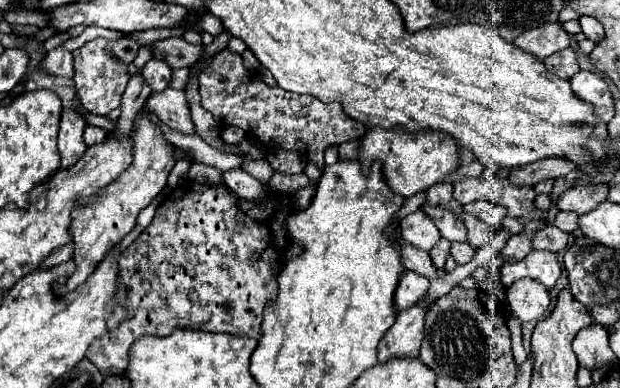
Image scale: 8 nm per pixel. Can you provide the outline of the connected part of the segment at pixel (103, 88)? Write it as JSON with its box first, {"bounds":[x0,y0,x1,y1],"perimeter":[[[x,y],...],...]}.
{"bounds":[74,37,138,115],"perimeter":[[[102,37],[84,43],[80,49],[74,51],[74,85],[78,89],[82,105],[96,115],[108,115],[112,109],[120,107],[122,93],[128,85],[128,65],[134,61],[138,53],[136,41],[104,41]]]}

